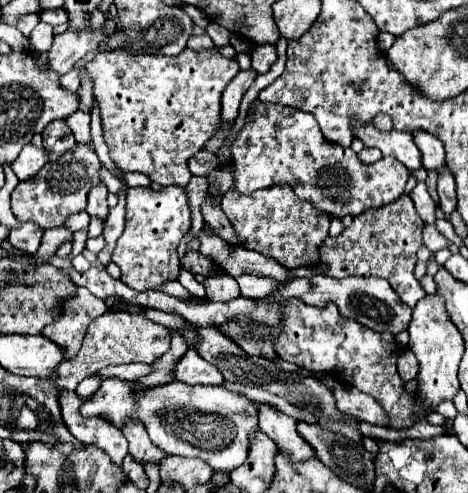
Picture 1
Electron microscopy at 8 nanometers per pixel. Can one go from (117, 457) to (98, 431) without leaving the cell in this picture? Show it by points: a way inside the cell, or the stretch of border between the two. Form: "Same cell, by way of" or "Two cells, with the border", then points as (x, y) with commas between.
Same cell, by way of (109, 444)

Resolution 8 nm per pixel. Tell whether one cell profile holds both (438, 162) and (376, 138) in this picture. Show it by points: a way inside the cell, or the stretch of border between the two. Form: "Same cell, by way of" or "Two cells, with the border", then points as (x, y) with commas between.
Two cells, with the border (413, 133), (414, 142), (416, 143), (416, 146), (418, 146), (421, 152), (423, 167)

